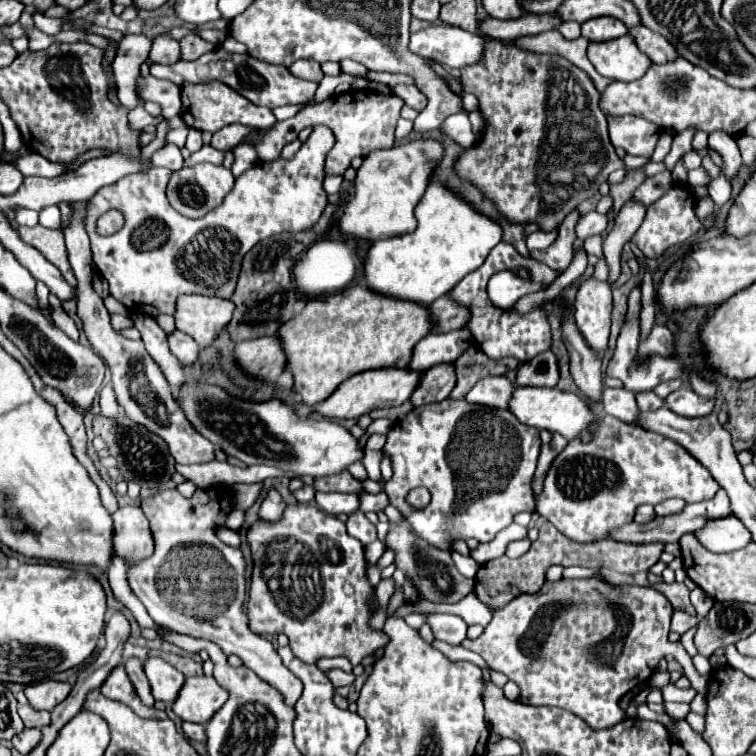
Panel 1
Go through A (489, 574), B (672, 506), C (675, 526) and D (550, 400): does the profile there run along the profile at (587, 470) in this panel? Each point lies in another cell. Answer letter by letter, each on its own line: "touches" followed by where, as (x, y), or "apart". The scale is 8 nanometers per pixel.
A: touches (573, 538)
B: touches (672, 498)
C: touches (704, 500)
D: touches (589, 433)

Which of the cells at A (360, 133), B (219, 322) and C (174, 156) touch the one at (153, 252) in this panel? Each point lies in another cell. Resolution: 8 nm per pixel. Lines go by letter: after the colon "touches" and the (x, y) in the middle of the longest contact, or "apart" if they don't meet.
A: touches (333, 144)
B: touches (199, 295)
C: touches (162, 166)

